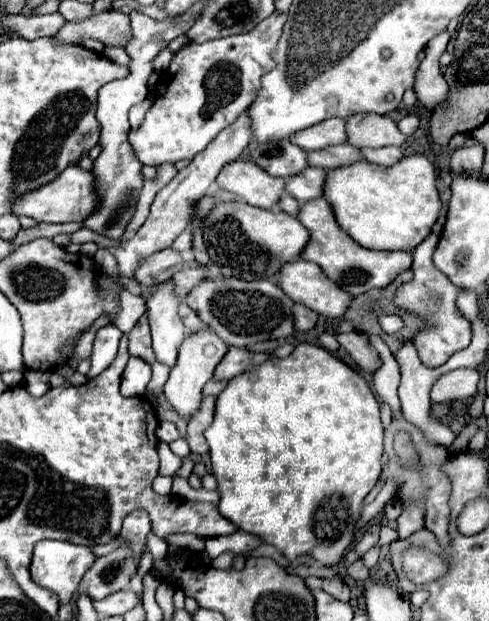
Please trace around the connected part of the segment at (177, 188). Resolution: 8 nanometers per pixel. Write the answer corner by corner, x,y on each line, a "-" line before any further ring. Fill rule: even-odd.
244,113
230,127
220,131
218,137
214,141
210,141
208,147
190,161
188,167
178,171
178,175
156,195
156,199
150,207
150,215
148,215
146,223
138,229
138,233
130,241
120,243
114,249
114,257
118,261
120,275
124,275
128,279
134,279
134,271
140,267
140,261
144,261
148,255
152,255
156,251
162,251
162,249
168,249
172,245
172,241
190,225
196,201
202,195
206,195
208,187
216,181
220,169
240,157
240,153
248,147
250,139
252,139
252,121

